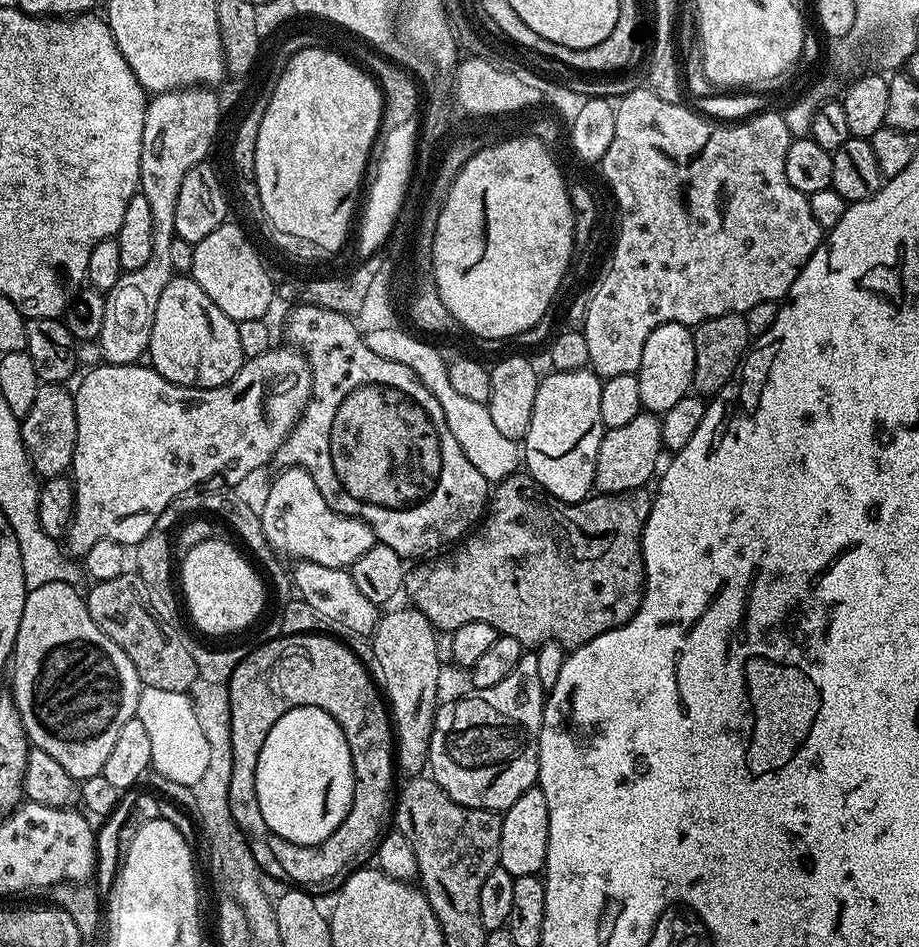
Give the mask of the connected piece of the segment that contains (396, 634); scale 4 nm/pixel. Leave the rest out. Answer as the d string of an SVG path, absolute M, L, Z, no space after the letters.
M407 606L408 608L396 608L393 612L385 611L381 615L380 621L376 623L376 628L372 631L370 643L372 643L372 660L376 663L374 666L374 679L379 687L380 692L386 701L387 707L390 709L391 723L394 725L394 764L397 769L400 768L405 773L405 777L411 778L419 776L428 767L428 751L430 750L430 738L432 737L432 727L436 721L436 710L438 707L438 676L442 667L442 661L438 658L438 650L436 649L437 629L432 627L432 623L426 618L426 614L419 612L415 606Z

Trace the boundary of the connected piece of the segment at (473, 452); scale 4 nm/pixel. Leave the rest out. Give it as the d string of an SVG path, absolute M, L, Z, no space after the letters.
M404 328L371 331L363 334L363 338L378 358L390 358L394 362L402 362L402 366L410 366L410 370L414 370L414 374L432 391L434 398L438 398L438 406L442 406L442 414L446 414L446 426L450 426L450 434L454 434L458 446L462 446L462 454L470 458L474 470L481 472L490 482L499 482L513 475L522 464L522 452L517 441L506 438L506 434L495 428L487 404L479 404L457 394L454 386L450 386L449 361L444 360L434 345L419 340L424 339L419 335L411 336Z

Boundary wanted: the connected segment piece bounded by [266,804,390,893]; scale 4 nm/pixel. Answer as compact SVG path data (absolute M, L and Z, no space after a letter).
M352 804L346 818L342 818L338 830L334 830L334 834L330 834L330 838L320 844L291 844L269 835L266 848L277 866L285 871L287 879L296 883L293 885L304 890L321 888L322 891L331 893L341 888L358 869L365 867L375 857L376 847L382 839L376 832L382 837L386 832L380 824L385 828L390 824L390 820L384 817L384 804Z

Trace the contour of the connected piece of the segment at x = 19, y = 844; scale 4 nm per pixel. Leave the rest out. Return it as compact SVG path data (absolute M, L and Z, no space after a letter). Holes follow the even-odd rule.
M36 804L36 812L32 812L32 816L36 816L36 824L48 824L48 836L36 836L36 840L32 840L32 836L28 836L28 840L16 840L16 856L8 856L8 864L16 860L16 880L12 880L16 888L8 888L8 893L23 891L32 894L34 890L45 891L56 884L87 881L96 865L96 832L89 824L91 821L77 809L41 804ZM72 832L76 832L76 836L72 836ZM64 836L72 836L72 840L64 840Z

